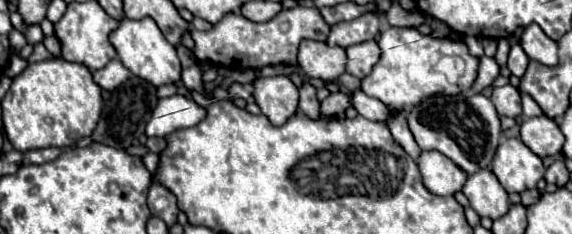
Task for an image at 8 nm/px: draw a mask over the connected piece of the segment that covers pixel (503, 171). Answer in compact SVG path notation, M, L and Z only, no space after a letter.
M509 138L499 144L491 170L501 186L511 194L535 188L545 174L545 164L521 140Z

